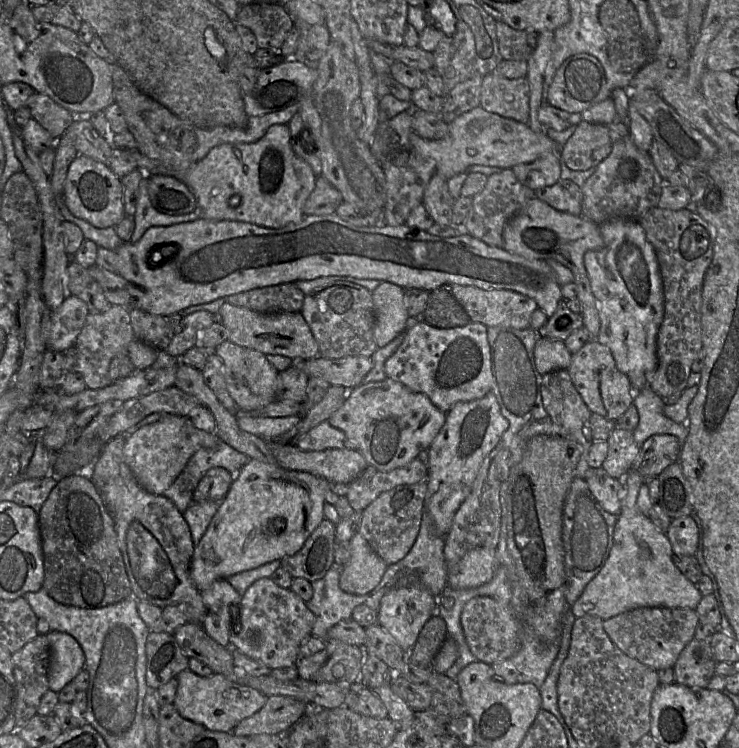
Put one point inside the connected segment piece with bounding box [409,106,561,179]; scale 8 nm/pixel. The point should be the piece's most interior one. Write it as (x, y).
(477, 137)

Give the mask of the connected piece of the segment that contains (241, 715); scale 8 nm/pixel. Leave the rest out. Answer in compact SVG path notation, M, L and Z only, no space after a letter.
M187 669L177 679L178 688L174 701L177 711L185 719L201 724L211 731L232 732L239 722L263 708L268 698L260 691L238 684L222 674L199 676Z

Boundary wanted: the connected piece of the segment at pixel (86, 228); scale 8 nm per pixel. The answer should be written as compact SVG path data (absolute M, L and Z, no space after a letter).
M56 197L57 205L63 221L77 225L83 232L84 238L97 244L98 247L115 251L122 243L114 227L97 228L89 222L73 216L64 204L63 197Z

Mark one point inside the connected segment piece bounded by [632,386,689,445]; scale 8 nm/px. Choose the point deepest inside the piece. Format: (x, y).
(650, 407)

